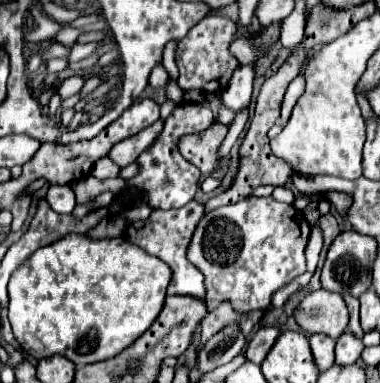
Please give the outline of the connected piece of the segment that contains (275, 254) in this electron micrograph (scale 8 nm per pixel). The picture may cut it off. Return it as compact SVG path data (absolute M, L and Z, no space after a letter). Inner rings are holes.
M246 198L232 206L222 206L210 210L196 226L192 242L188 246L188 260L206 278L206 308L212 312L224 300L230 300L238 314L248 314L252 310L268 308L272 294L292 282L298 274L306 272L304 248L310 236L310 224L304 214L290 204L270 198Z

